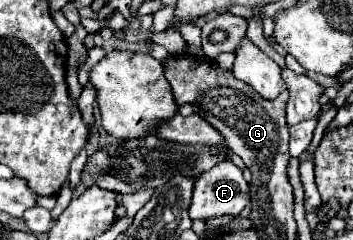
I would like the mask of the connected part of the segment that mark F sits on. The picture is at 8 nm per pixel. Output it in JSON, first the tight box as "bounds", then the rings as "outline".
{"bounds":[190,160,250,218],"outline":[[[230,160],[216,164],[212,170],[202,172],[194,182],[192,202],[190,202],[190,218],[218,218],[218,216],[238,216],[246,204],[250,202],[248,182],[242,176],[242,170],[234,166]]]}

